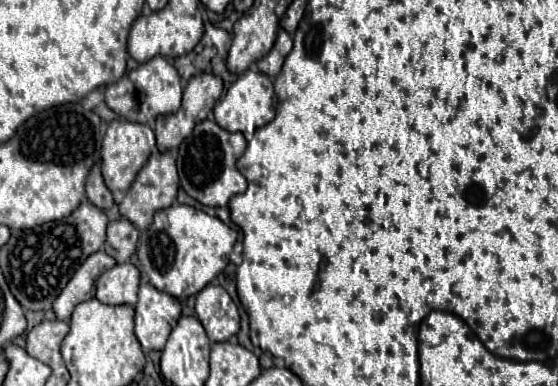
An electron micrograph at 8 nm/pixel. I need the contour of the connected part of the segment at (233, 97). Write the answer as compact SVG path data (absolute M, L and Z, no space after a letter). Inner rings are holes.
M245 71L243 75L237 77L237 81L227 89L225 97L221 97L213 109L215 113L215 121L219 123L219 127L227 129L227 131L241 131L247 139L253 137L253 133L267 125L273 117L273 83L265 73L259 71Z

